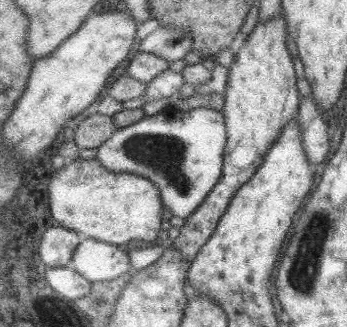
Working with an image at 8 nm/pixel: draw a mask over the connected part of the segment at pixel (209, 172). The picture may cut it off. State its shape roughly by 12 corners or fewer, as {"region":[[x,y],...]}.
{"region":[[166,108],[96,158],[186,220],[222,179],[226,115]]}

